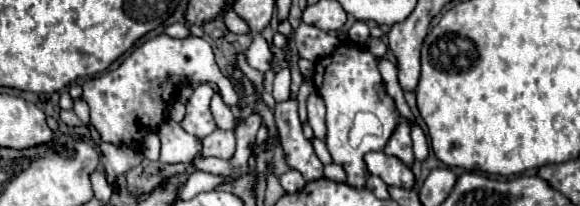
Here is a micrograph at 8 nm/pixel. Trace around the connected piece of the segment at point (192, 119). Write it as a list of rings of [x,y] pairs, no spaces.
[[[207,83],[197,85],[193,95],[187,101],[187,111],[181,121],[181,127],[185,131],[191,131],[193,135],[197,135],[201,139],[207,137],[209,133],[213,133],[213,129],[217,127],[213,121],[213,115],[209,111],[209,103],[211,103],[213,93],[215,91]]]

